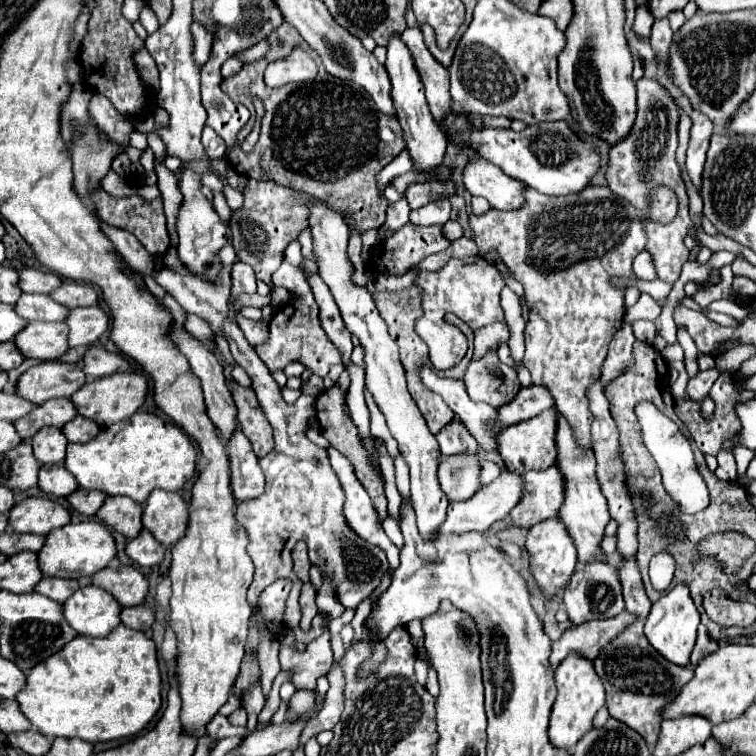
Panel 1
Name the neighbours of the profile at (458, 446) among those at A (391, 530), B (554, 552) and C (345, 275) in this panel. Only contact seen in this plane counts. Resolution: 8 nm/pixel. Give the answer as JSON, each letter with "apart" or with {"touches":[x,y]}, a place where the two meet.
{"A":"apart","B":"apart","C":{"touches":[437,444]}}

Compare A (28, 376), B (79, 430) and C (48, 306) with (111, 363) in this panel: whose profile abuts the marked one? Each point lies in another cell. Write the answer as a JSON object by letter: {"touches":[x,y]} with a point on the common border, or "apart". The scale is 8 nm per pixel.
{"A":{"touches":[83,373]},"B":"apart","C":"apart"}

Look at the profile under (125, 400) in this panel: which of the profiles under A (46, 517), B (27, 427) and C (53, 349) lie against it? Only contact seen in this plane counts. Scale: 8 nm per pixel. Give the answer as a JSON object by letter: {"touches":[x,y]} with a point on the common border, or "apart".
{"A":"apart","B":{"touches":[74,406]},"C":"apart"}

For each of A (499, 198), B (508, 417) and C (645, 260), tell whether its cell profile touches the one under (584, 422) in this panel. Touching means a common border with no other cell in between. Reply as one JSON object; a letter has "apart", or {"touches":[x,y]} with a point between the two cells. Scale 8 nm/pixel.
{"A":{"touches":[513,209]},"B":{"touches":[548,389]},"C":{"touches":[632,262]}}

